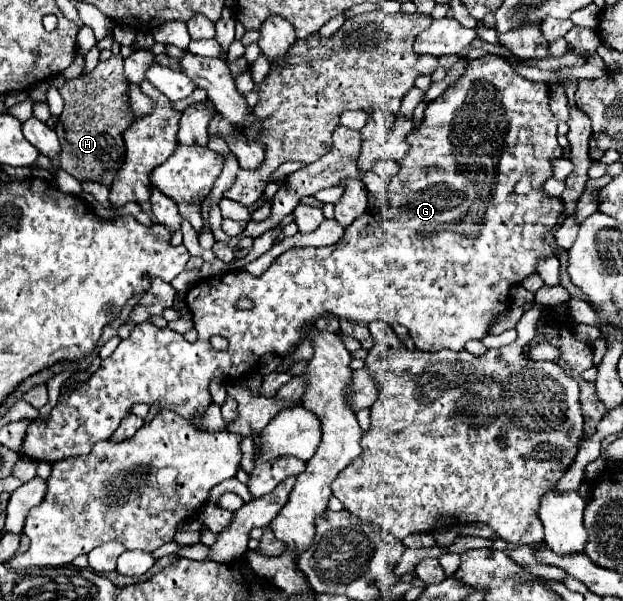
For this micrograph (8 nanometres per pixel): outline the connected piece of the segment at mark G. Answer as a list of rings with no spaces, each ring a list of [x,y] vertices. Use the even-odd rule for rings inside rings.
[[[485,55],[479,59],[473,59],[467,67],[467,71],[463,73],[463,77],[459,81],[455,81],[441,97],[437,97],[435,101],[431,101],[425,109],[425,119],[419,127],[415,127],[405,141],[409,143],[409,151],[407,155],[399,161],[399,173],[393,175],[387,181],[387,195],[381,199],[381,203],[373,209],[373,211],[365,211],[361,217],[357,217],[349,227],[345,227],[345,235],[329,247],[299,247],[299,249],[289,249],[287,253],[279,255],[271,267],[261,275],[255,277],[249,271],[227,271],[219,277],[211,277],[211,279],[201,279],[195,287],[189,289],[187,293],[187,307],[195,319],[195,329],[199,333],[199,339],[195,343],[189,343],[184,339],[184,336],[170,330],[169,328],[155,327],[153,323],[143,323],[143,325],[135,325],[135,329],[131,331],[131,335],[127,339],[123,339],[117,349],[101,361],[99,369],[83,383],[73,383],[73,385],[63,385],[61,387],[61,395],[59,395],[59,403],[55,405],[55,409],[51,411],[51,415],[47,419],[35,419],[31,421],[23,445],[19,449],[21,457],[29,457],[35,461],[61,461],[67,457],[79,457],[79,455],[87,455],[93,445],[97,441],[105,441],[111,439],[111,435],[115,433],[115,429],[119,427],[119,423],[125,419],[125,415],[129,413],[131,405],[135,403],[159,403],[163,409],[175,411],[185,419],[193,419],[193,415],[203,413],[205,407],[212,403],[211,394],[209,392],[209,383],[213,379],[223,379],[223,381],[235,381],[235,379],[251,379],[257,371],[259,371],[259,363],[261,357],[271,353],[271,355],[289,355],[291,351],[297,349],[297,345],[301,343],[303,335],[305,335],[305,327],[315,325],[315,321],[319,317],[337,317],[337,319],[349,319],[349,321],[357,321],[361,325],[369,325],[371,321],[385,321],[389,325],[399,323],[403,327],[409,329],[409,335],[415,343],[417,349],[421,351],[441,351],[441,349],[451,349],[451,351],[461,351],[465,347],[465,343],[469,339],[483,339],[489,331],[489,327],[495,323],[495,319],[505,313],[509,309],[509,293],[513,285],[519,285],[525,277],[537,273],[537,263],[543,259],[549,259],[555,255],[553,247],[545,241],[547,233],[553,233],[559,227],[559,217],[563,217],[565,211],[565,201],[561,197],[551,197],[543,191],[543,183],[553,175],[553,159],[563,157],[563,147],[557,143],[557,119],[551,113],[549,107],[549,97],[547,97],[547,85],[545,83],[535,83],[535,81],[527,81],[523,79],[519,73],[515,73],[515,69],[509,67],[509,63],[499,57],[499,55]],[[485,177],[541,177],[541,181],[485,181]],[[241,297],[247,297],[253,301],[251,309],[237,309],[237,303]],[[211,335],[223,335],[229,341],[229,347],[225,351],[215,351],[209,345],[209,337]]]

